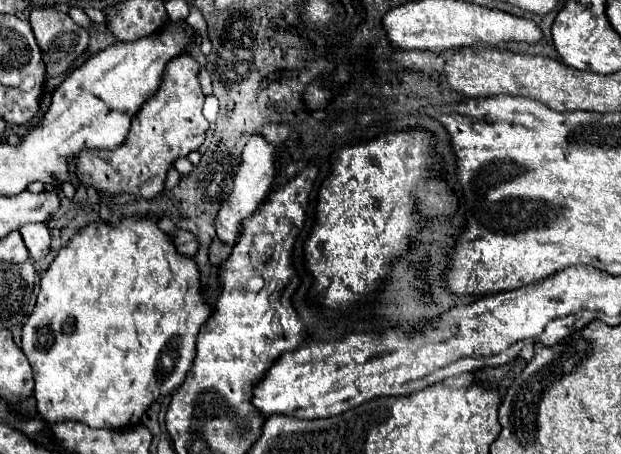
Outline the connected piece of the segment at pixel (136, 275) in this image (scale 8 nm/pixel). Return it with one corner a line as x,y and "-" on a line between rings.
123,218
117,226
105,224
105,222
97,222
97,224
89,224
85,228
81,228
67,246
63,246
55,260
51,262
51,266
47,268
47,272
41,278
41,292
37,296
37,304
29,316
29,320
23,326
23,336
21,336
21,350
27,356
31,368
33,368
33,378
35,378
35,402
37,402
37,412
39,416
49,422
49,424
57,424
57,422
67,422
67,420
77,420
83,422
91,428
129,428
129,426
137,426
137,422
141,420
141,416
145,414
145,410
159,398
167,396
169,392
177,390
183,384
183,378
187,376
191,362
195,358
195,340
197,340
197,332
199,328
207,322
211,314
211,306
205,302
203,292
201,292
201,284
199,284
199,270
197,264
193,262
193,258
189,256
181,256
173,242
171,236
161,232
157,228
157,220
155,218

